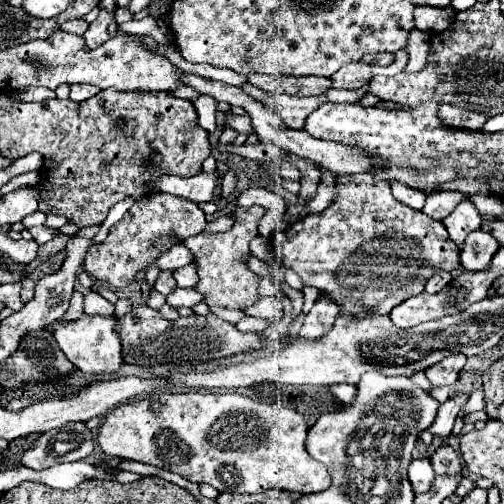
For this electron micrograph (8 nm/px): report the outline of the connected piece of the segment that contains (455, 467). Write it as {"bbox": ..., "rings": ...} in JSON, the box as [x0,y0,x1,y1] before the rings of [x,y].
{"bbox":[431,445,461,475],"rings":[[[443,445],[435,451],[435,455],[431,457],[431,465],[435,469],[437,475],[459,475],[461,473],[461,457],[457,451],[453,451],[449,445]]]}

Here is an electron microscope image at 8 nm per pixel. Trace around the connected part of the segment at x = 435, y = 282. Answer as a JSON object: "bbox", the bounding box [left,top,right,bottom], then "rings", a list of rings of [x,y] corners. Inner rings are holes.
{"bbox":[425,271,453,293],"rings":[[[437,271],[425,285],[427,293],[439,293],[443,287],[447,287],[453,281],[453,275],[447,271]]]}

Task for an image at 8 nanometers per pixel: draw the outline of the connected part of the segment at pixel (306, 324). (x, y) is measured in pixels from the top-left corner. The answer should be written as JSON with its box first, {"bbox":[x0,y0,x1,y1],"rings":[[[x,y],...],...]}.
{"bbox":[299,295,339,341],"rings":[[[321,295],[317,299],[317,303],[313,305],[311,313],[305,317],[299,335],[303,339],[311,339],[311,341],[323,337],[323,333],[327,333],[331,329],[331,325],[335,323],[337,315],[339,315],[339,305],[335,305],[333,301],[327,301],[327,297]]]}

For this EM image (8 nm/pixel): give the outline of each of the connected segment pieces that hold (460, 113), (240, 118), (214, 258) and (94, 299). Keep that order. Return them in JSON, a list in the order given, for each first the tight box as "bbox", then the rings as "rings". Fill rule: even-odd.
[{"bbox":[439,105,489,131],"rings":[[[443,105],[439,109],[439,117],[451,127],[471,129],[471,131],[481,131],[483,125],[489,121],[489,117],[483,117],[483,113],[475,113],[471,109],[461,109],[455,105]]]},{"bbox":[227,113,253,133],"rings":[[[227,113],[227,121],[229,121],[229,125],[231,125],[235,131],[237,131],[237,129],[243,129],[243,133],[253,133],[253,127],[251,127],[247,115],[233,115],[233,113]]]},{"bbox":[185,207,263,311],"rings":[[[263,207],[235,209],[235,225],[227,233],[199,233],[185,241],[185,247],[195,255],[195,263],[199,265],[199,285],[195,289],[205,295],[207,305],[221,305],[245,311],[259,299],[257,275],[245,267],[243,257],[249,255],[249,241],[257,235],[257,225],[263,213]]]},{"bbox":[83,291,115,317],"rings":[[[87,291],[83,313],[87,313],[87,315],[111,317],[111,315],[115,315],[115,305],[109,303],[107,299],[103,299],[101,295],[97,295],[97,293],[93,293],[93,291]]]}]

